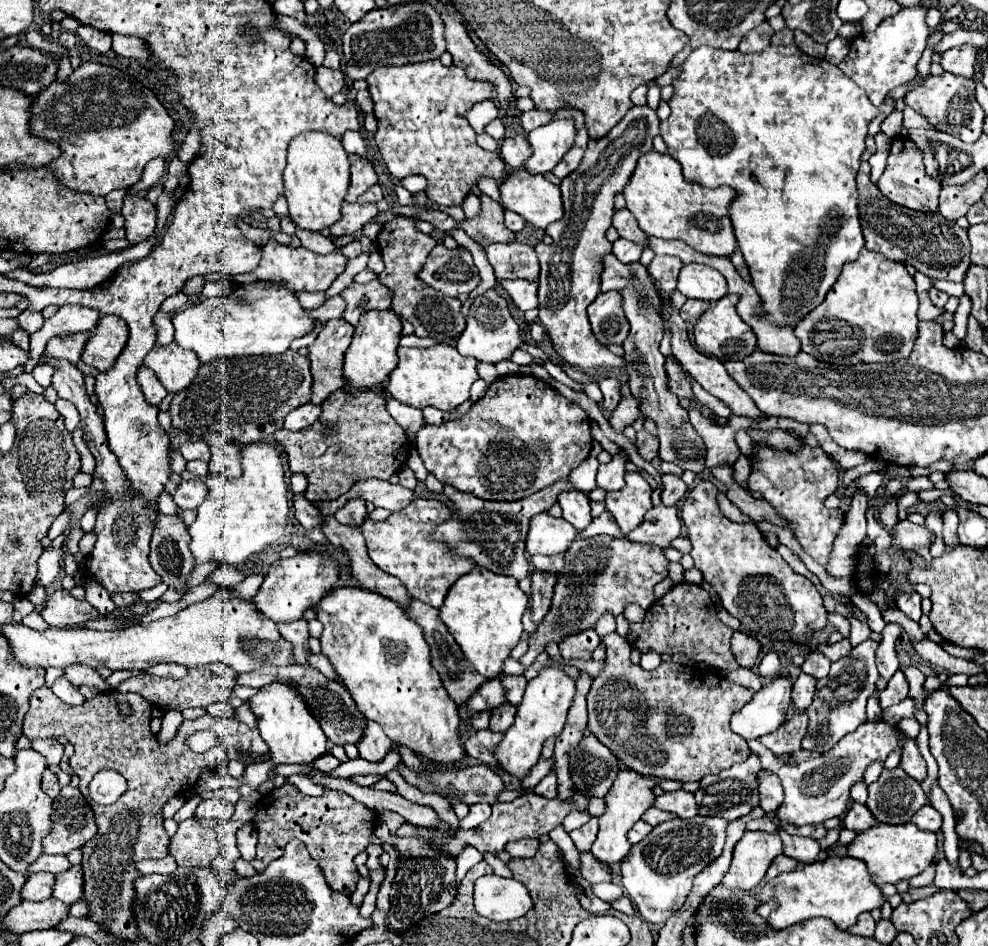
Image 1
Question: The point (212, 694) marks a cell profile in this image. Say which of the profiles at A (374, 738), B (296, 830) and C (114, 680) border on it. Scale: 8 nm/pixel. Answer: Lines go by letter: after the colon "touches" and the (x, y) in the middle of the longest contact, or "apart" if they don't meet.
A: apart
B: apart
C: touches (127, 679)

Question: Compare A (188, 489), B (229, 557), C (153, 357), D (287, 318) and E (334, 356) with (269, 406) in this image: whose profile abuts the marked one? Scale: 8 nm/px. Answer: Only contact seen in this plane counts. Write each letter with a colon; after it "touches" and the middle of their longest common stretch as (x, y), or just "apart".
A: apart
B: touches (255, 441)
C: touches (191, 381)
D: touches (244, 356)
E: touches (311, 377)

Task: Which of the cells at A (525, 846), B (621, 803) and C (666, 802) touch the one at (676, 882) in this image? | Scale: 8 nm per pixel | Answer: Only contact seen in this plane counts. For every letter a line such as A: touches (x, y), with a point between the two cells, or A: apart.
A: apart
B: touches (626, 854)
C: touches (688, 818)

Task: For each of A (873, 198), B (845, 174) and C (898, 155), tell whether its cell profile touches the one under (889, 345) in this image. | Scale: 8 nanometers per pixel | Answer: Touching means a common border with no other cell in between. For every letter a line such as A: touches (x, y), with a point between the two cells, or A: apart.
A: touches (883, 255)
B: touches (830, 288)
C: apart

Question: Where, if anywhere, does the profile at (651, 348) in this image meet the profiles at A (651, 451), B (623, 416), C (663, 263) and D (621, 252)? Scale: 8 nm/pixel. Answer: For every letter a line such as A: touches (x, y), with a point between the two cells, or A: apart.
A: touches (658, 448)
B: touches (639, 403)
C: touches (652, 278)
D: touches (620, 260)

